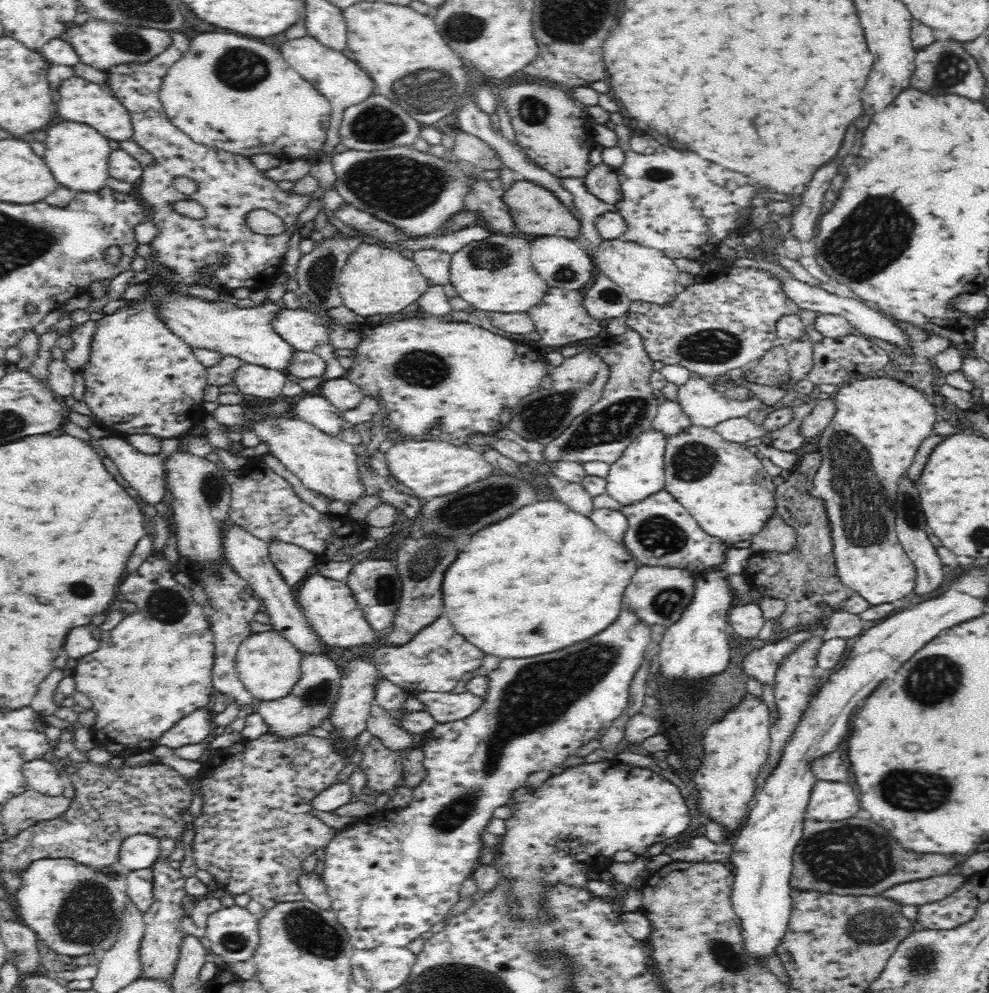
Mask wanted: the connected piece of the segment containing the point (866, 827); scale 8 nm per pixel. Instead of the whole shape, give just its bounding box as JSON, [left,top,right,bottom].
[789,818,960,896]

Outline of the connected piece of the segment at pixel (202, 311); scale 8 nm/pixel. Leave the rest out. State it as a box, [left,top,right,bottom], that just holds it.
[166,297,298,373]

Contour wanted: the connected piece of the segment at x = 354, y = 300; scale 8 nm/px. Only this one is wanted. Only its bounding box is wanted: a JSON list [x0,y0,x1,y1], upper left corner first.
[338,241,428,316]

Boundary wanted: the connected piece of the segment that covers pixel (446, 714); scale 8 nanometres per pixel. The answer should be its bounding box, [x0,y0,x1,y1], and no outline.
[417,692,481,725]

